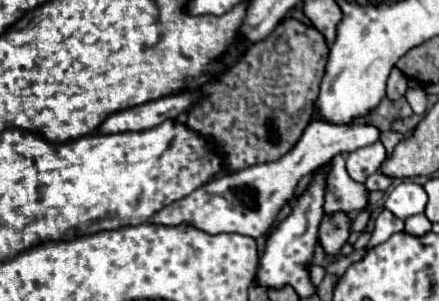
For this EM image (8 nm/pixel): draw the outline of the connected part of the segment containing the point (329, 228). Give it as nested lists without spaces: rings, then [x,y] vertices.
[[[344,212],[324,216],[320,224],[320,242],[328,254],[336,254],[348,240],[350,218]]]

